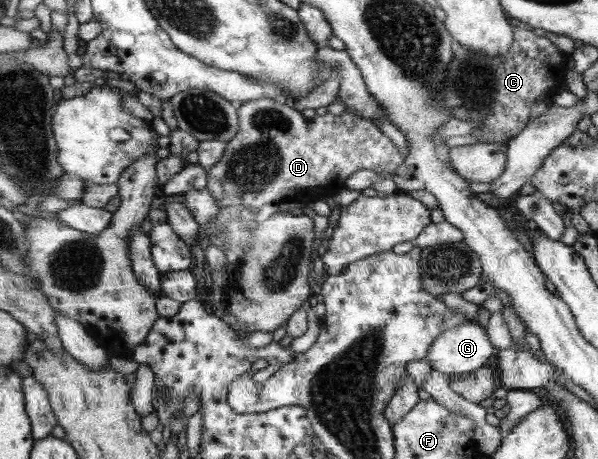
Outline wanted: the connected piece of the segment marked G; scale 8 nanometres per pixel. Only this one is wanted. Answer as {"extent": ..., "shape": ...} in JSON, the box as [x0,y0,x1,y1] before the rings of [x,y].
{"extent":[425,321,496,377],"shape":[[[467,321],[439,336],[429,349],[429,355],[425,360],[436,371],[454,377],[476,372],[477,369],[486,366],[486,363],[492,359],[492,355],[496,355],[496,350],[493,342],[489,340],[488,331],[476,322]]]}

